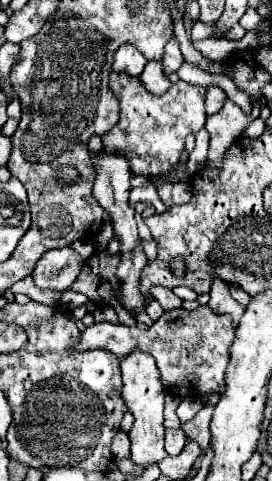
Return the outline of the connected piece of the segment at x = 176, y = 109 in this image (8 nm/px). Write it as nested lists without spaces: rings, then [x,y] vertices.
[[[111,73],[111,91],[119,97],[121,117],[119,123],[103,135],[107,151],[121,151],[129,157],[133,175],[157,177],[169,173],[181,159],[185,137],[205,127],[205,89],[185,81],[177,81],[163,95],[153,95],[145,89],[139,77],[127,73]]]

